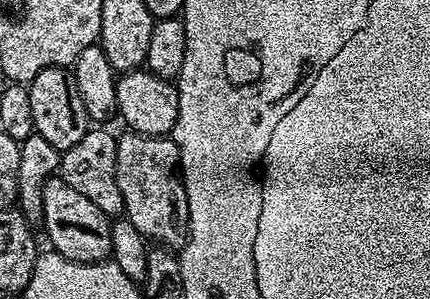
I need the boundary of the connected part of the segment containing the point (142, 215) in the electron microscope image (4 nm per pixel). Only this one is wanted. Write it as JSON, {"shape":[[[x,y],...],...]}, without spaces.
{"shape":[[[120,133],[117,138],[117,188],[121,188],[123,214],[144,238],[161,246],[186,246],[189,200],[179,169],[179,149],[174,137]]]}

